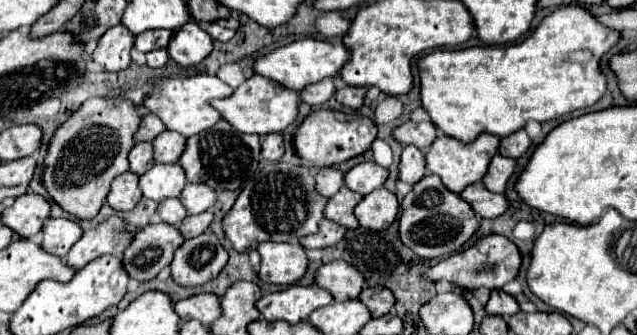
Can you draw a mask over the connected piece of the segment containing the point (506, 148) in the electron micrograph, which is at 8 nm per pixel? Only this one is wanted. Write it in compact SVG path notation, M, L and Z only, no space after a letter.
M520 130L520 132L514 132L512 136L506 136L506 138L502 138L502 142L500 142L500 154L502 156L510 156L510 158L520 158L522 154L526 154L528 152L528 148L532 146L532 140L530 140L530 136L526 134L526 130Z

